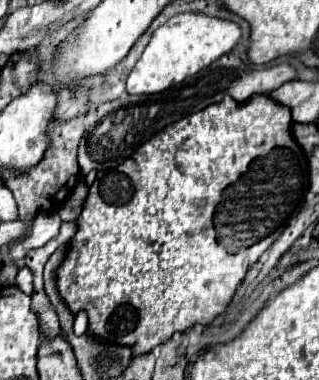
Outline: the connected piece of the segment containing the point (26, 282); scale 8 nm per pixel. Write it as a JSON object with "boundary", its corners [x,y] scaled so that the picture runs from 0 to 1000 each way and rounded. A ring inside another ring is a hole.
{"boundary":[[[69,705],[50,726],[50,753],[82,768],[82,774],[100,774],[100,716],[88,705]]]}

